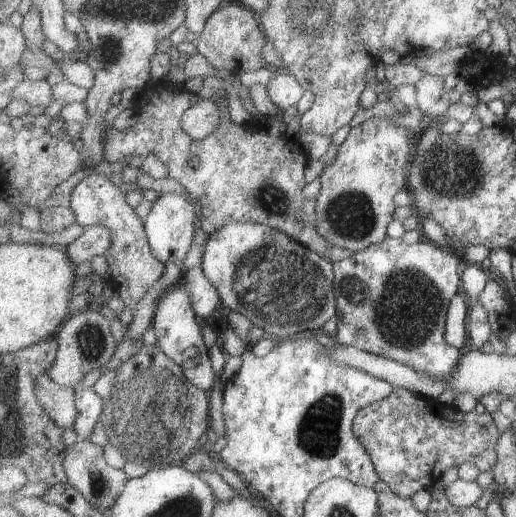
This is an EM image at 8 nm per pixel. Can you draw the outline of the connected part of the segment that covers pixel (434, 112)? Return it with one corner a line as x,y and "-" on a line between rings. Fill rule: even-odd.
425,74
417,83
419,107
433,119
445,119
452,106
444,77

